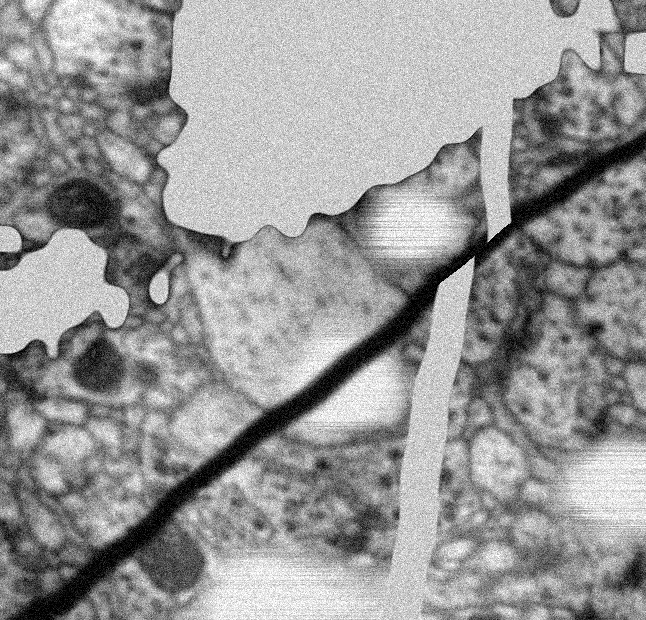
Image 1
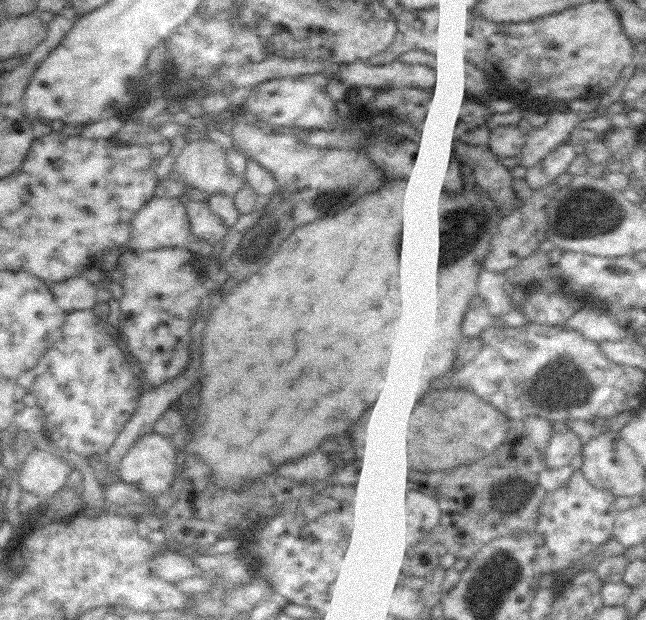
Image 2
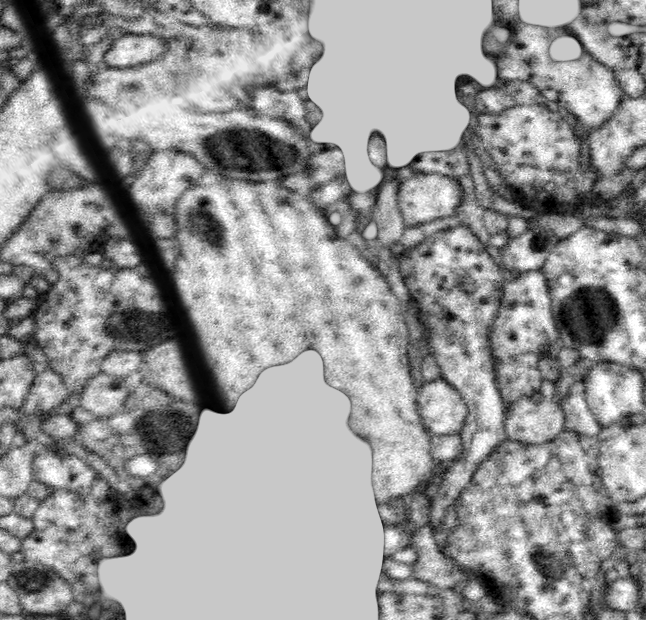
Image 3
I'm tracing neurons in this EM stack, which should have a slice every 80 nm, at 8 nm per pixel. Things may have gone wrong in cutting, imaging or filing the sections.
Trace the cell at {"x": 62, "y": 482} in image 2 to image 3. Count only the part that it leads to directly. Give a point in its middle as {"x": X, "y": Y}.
{"x": 533, "y": 419}

